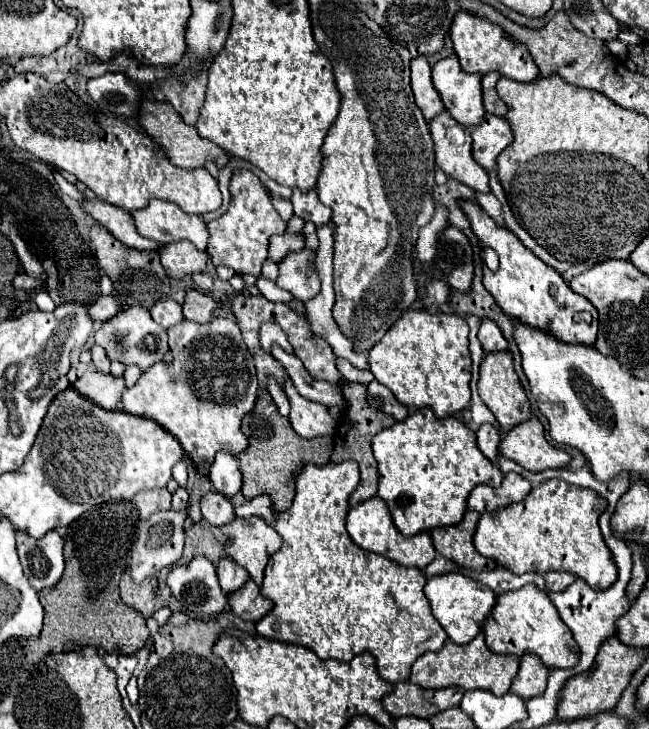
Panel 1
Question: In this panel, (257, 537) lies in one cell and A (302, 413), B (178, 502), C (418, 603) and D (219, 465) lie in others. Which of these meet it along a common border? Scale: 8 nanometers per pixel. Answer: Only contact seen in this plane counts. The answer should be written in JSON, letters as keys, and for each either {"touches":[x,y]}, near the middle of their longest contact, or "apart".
{"A":"apart","B":"apart","C":{"touches":[273,553]},"D":"apart"}

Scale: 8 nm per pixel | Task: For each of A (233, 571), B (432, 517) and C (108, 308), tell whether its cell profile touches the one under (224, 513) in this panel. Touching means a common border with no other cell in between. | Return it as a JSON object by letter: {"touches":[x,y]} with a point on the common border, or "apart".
{"A":"apart","B":"apart","C":"apart"}

